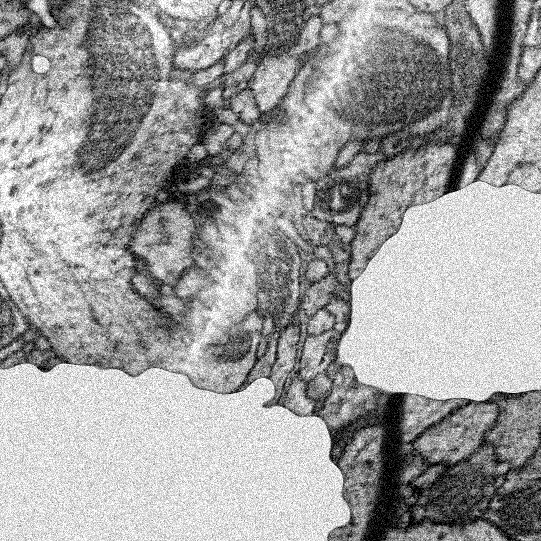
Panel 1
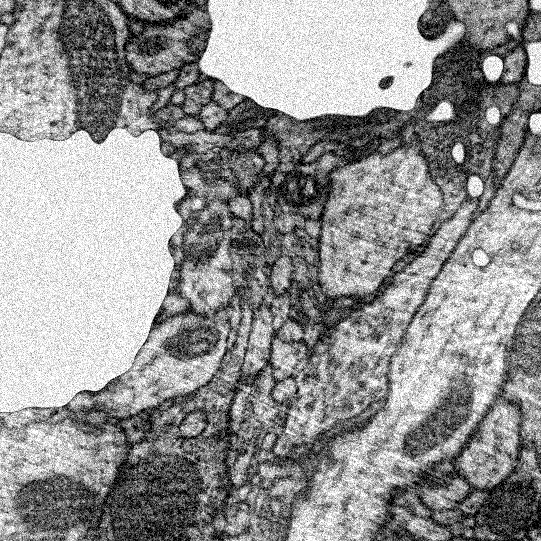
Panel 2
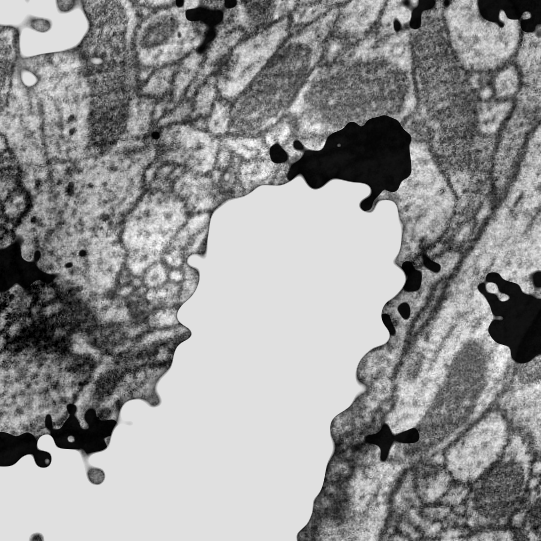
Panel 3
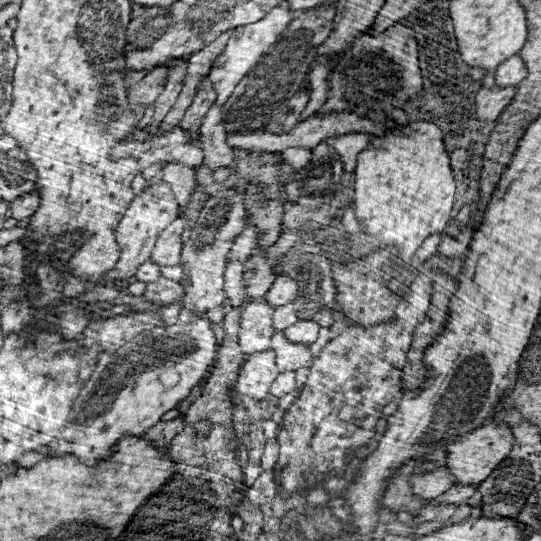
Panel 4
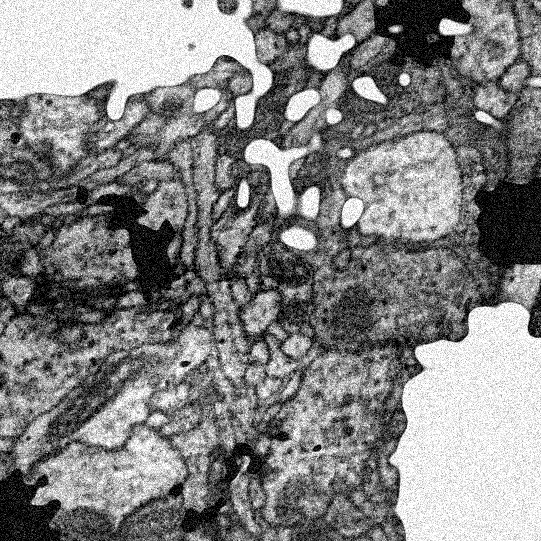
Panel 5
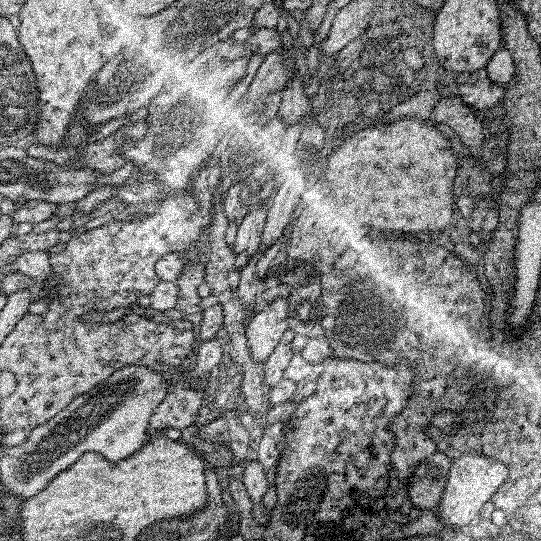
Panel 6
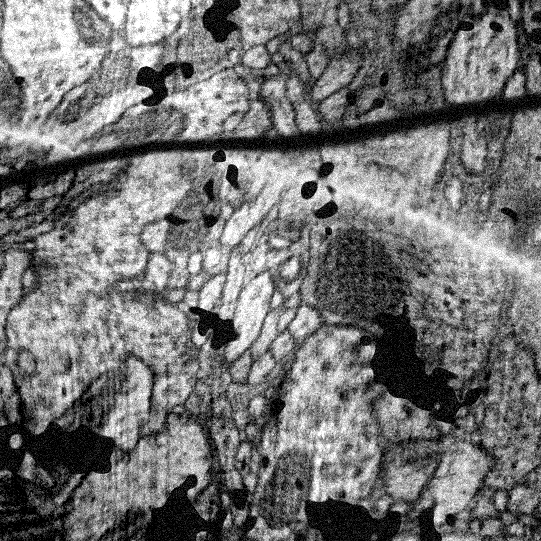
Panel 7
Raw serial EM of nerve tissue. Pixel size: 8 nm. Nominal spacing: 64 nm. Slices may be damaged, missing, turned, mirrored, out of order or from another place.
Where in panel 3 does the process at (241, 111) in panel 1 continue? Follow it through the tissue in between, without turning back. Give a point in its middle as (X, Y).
(219, 119)

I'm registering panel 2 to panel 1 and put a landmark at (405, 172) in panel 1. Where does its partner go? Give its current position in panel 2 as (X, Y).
(369, 179)

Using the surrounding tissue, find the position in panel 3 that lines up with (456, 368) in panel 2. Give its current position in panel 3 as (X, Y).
(456, 382)

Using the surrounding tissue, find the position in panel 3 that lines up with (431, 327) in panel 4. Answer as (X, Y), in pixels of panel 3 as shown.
(431, 314)

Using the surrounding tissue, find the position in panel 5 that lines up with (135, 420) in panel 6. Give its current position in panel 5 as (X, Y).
(126, 411)

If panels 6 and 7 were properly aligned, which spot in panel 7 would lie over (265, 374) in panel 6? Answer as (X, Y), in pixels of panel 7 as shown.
(249, 352)

